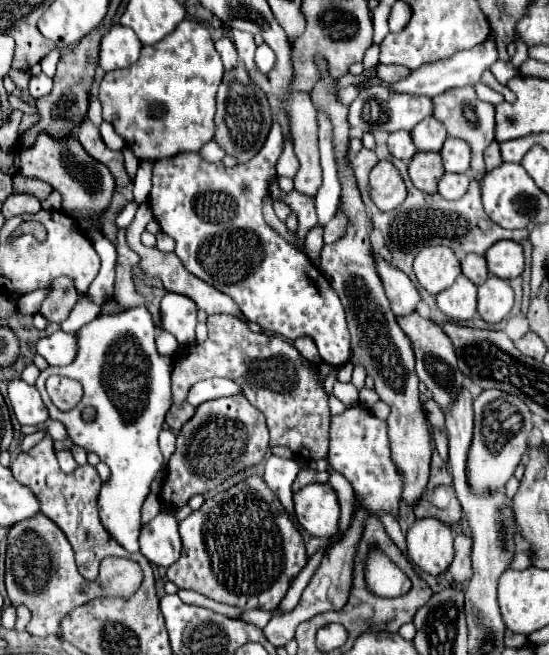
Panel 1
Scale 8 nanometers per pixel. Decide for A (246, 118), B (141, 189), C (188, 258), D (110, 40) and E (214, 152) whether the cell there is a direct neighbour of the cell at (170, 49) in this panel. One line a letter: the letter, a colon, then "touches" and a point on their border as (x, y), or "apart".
A: touches (215, 105)
B: touches (147, 160)
C: touches (184, 152)
D: touches (129, 65)
E: touches (205, 143)

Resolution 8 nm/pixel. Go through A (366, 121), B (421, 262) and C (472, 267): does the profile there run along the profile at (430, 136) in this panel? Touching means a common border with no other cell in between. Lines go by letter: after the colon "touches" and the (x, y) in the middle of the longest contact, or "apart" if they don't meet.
A: touches (419, 122)
B: apart
C: apart

